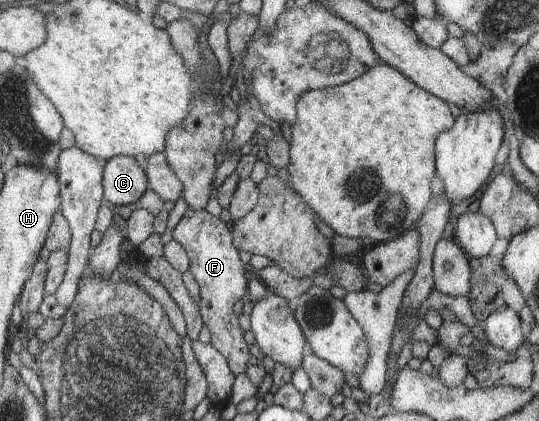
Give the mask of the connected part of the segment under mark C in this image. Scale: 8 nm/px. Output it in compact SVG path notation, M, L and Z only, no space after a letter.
M119 155L103 163L103 199L111 207L134 204L149 190L145 171L134 157Z

